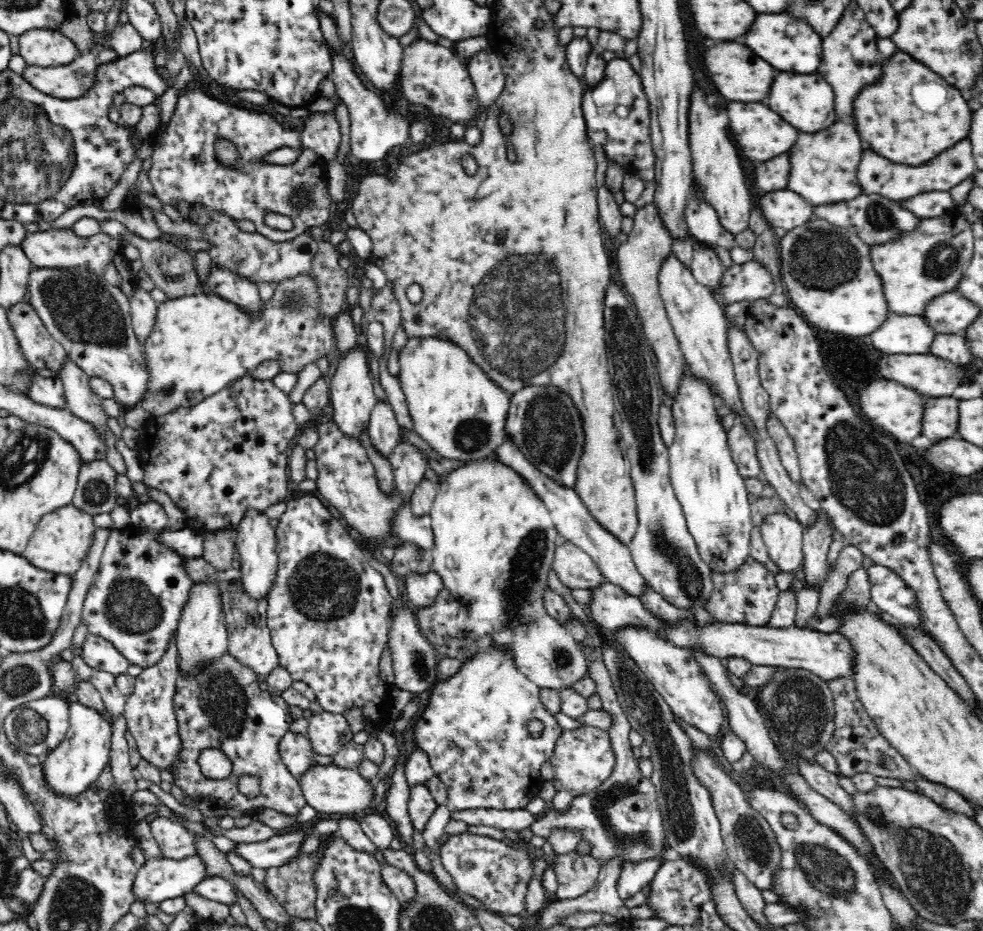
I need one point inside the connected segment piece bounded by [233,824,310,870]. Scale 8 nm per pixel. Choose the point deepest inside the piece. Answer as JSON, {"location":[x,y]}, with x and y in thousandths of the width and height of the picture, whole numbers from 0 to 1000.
{"location":[286,912]}

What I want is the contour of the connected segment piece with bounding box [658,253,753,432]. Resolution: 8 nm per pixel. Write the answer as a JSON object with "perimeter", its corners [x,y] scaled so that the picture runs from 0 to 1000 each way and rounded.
{"perimeter":[[[685,272],[680,273],[673,280],[673,284],[671,284],[671,290],[669,290],[669,313],[671,314],[671,321],[673,321],[672,323],[678,334],[678,340],[682,345],[682,351],[684,351],[684,356],[686,356],[686,360],[690,364],[695,383],[700,392],[702,392],[702,398],[706,403],[710,403],[710,405],[720,407],[729,417],[734,433],[741,434],[745,439],[749,439],[754,451],[759,452],[759,456],[763,459],[763,464],[766,464],[762,449],[756,444],[753,420],[751,420],[747,406],[745,386],[743,385],[739,369],[740,347],[737,343],[737,335],[730,323],[728,323],[726,316],[722,315],[722,311],[718,310],[718,308],[712,306],[706,300],[701,286],[698,286],[697,281],[691,279]]]}

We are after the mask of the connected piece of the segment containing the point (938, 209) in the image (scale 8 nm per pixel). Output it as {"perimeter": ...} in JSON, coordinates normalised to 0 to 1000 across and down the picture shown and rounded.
{"perimeter":[[[955,204],[940,205],[916,218],[942,235],[963,232],[964,229],[972,229],[973,224],[966,206]]]}

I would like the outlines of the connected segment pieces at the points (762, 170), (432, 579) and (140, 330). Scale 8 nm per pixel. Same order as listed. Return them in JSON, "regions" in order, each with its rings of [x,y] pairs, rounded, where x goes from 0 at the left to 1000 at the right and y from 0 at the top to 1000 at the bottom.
{"regions":[[[[798,163],[796,168],[789,168],[783,174],[773,174],[767,180],[769,200],[778,207],[787,204],[798,204],[802,200],[802,191],[806,185],[804,163]]],[[[437,611],[431,617],[417,617],[412,624],[415,649],[423,656],[440,649],[442,642],[450,634],[450,620],[446,613]]],[[[141,309],[139,316],[131,322],[135,354],[144,369],[157,356],[161,328],[155,322],[152,314],[144,309]]]]}

